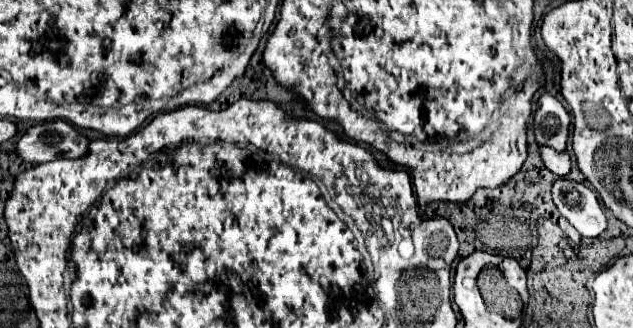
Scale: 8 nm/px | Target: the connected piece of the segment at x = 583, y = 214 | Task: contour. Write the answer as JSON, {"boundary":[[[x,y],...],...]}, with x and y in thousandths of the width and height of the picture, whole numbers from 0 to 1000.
{"boundary":[[[880,540],[870,570],[874,619],[883,649],[921,716],[943,723],[956,704],[959,668],[946,631],[946,607],[937,576],[912,558],[899,540]]]}

